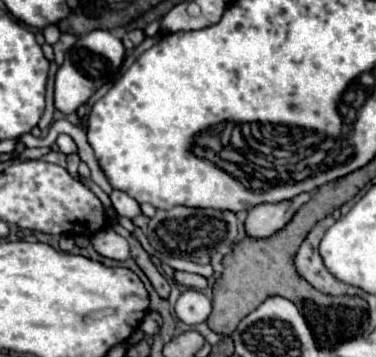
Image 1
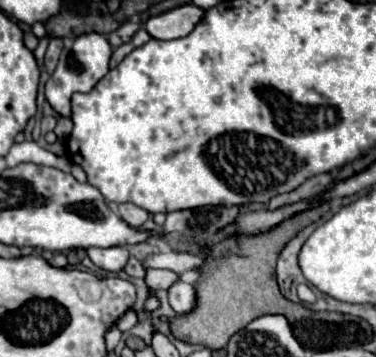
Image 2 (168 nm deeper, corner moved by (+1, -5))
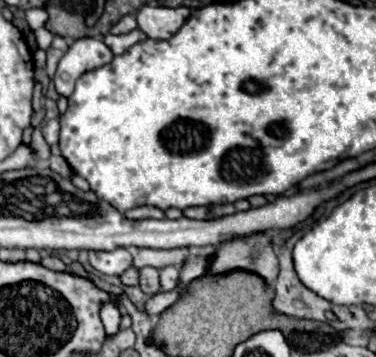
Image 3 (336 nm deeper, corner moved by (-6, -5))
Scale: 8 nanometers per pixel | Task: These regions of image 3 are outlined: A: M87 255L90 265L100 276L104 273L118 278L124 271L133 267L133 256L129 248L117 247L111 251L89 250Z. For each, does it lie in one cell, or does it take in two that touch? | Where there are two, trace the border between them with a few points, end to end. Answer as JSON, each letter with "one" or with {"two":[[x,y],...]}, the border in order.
{"A":"one"}

